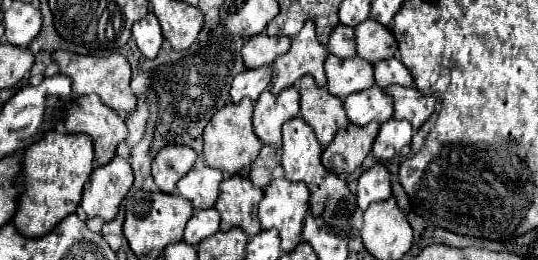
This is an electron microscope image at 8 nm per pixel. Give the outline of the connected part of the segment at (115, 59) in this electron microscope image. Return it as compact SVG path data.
M55 52L53 60L59 64L61 72L67 74L73 80L73 96L83 96L83 94L97 94L103 104L117 112L131 114L137 108L137 96L129 88L131 80L131 66L121 54L111 54L111 56L81 56L73 52Z

